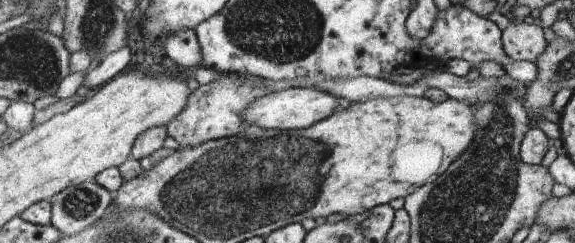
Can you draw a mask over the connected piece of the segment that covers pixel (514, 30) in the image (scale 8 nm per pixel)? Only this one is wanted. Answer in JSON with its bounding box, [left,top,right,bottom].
[502,19,549,63]

